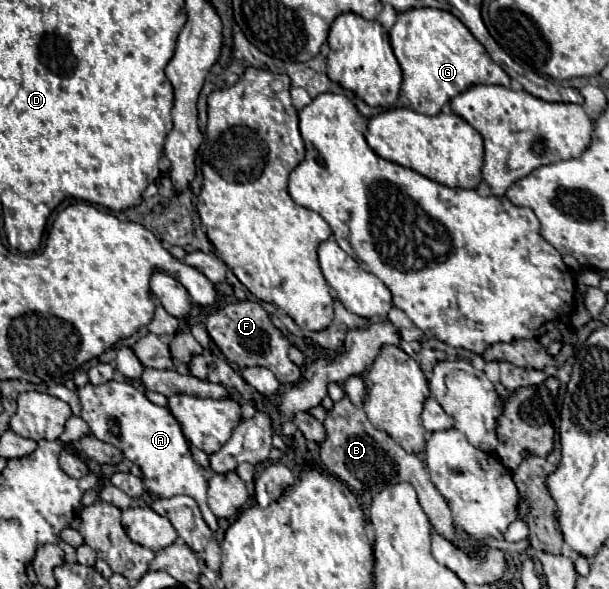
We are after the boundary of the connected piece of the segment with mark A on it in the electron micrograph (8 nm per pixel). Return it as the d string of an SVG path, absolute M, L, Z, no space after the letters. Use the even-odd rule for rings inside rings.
M106 382L100 386L86 384L84 388L78 388L80 404L82 404L82 420L90 426L92 434L98 440L106 440L108 444L120 448L126 460L132 460L142 470L142 482L150 494L156 498L172 498L178 494L192 496L206 520L206 524L216 532L218 520L210 512L206 504L206 490L208 490L208 472L194 462L190 454L188 440L182 434L180 422L172 416L168 408L152 404L142 392L138 392L128 382ZM116 418L120 424L120 438L110 434L108 420Z

